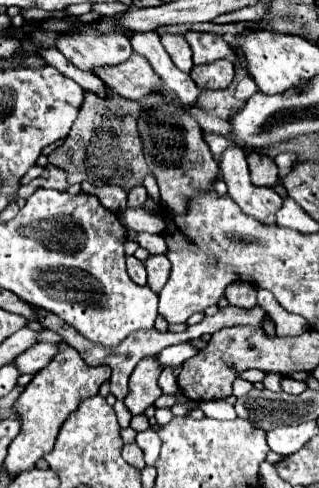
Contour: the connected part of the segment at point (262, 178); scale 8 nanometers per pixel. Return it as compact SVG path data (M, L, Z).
M251 152L247 156L249 170L251 170L251 180L255 186L275 186L279 182L277 166L275 162L261 152Z

